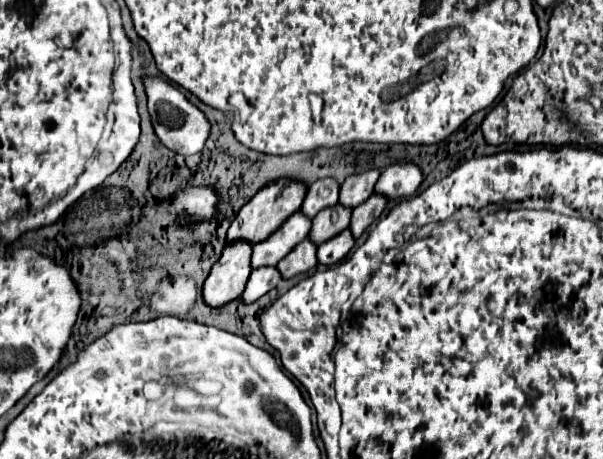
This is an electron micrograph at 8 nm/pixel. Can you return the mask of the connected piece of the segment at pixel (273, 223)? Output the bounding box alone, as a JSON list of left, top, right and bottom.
[228,179,306,245]

